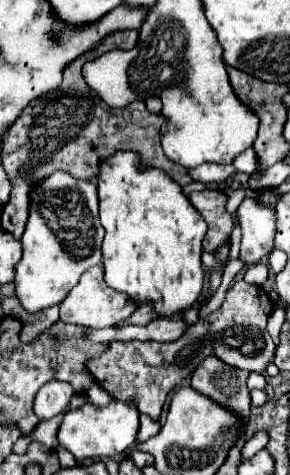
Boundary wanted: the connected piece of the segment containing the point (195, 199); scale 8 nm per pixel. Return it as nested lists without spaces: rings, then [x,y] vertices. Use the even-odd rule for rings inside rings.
[[[211,189],[193,191],[189,195],[189,201],[203,215],[209,227],[203,239],[203,251],[215,251],[219,245],[223,245],[223,241],[231,237],[233,221],[237,219],[225,213],[225,193],[211,193]]]

